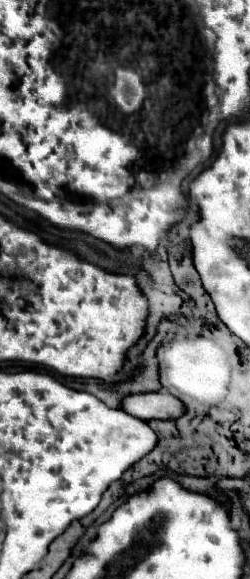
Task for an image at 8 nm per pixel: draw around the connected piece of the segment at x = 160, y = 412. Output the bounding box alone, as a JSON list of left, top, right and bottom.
[122,392,186,420]

